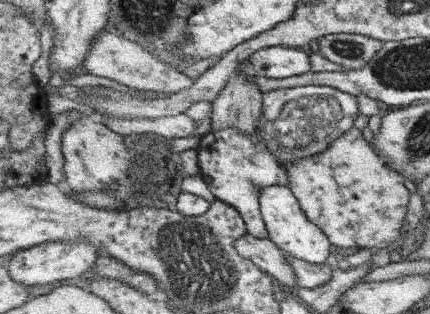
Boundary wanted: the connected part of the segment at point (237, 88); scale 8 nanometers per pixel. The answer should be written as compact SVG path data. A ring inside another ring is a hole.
M248 62L238 66L227 87L212 102L211 130L229 127L241 130L258 142L256 124L263 117L263 92L252 78L258 78Z

